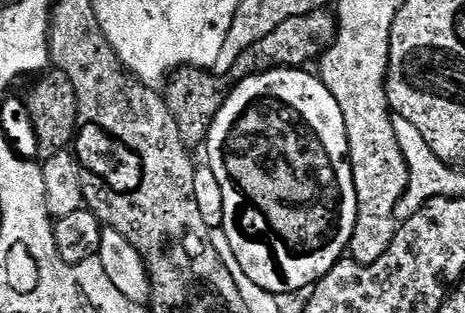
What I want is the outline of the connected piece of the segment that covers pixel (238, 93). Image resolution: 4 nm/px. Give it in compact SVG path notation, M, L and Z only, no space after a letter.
M275 68L269 72L257 72L255 76L245 76L239 81L236 89L229 91L224 97L224 104L218 110L214 122L208 131L206 149L208 148L207 167L214 170L214 178L218 178L218 186L222 186L222 214L224 215L224 233L234 249L242 270L262 290L273 292L275 296L287 297L287 292L300 292L311 289L326 275L339 260L345 259L348 243L354 234L354 222L358 218L358 194L354 190L352 164L348 160L348 139L346 138L346 122L342 118L342 106L334 102L334 94L320 81L319 75L312 76L308 70L299 68Z

